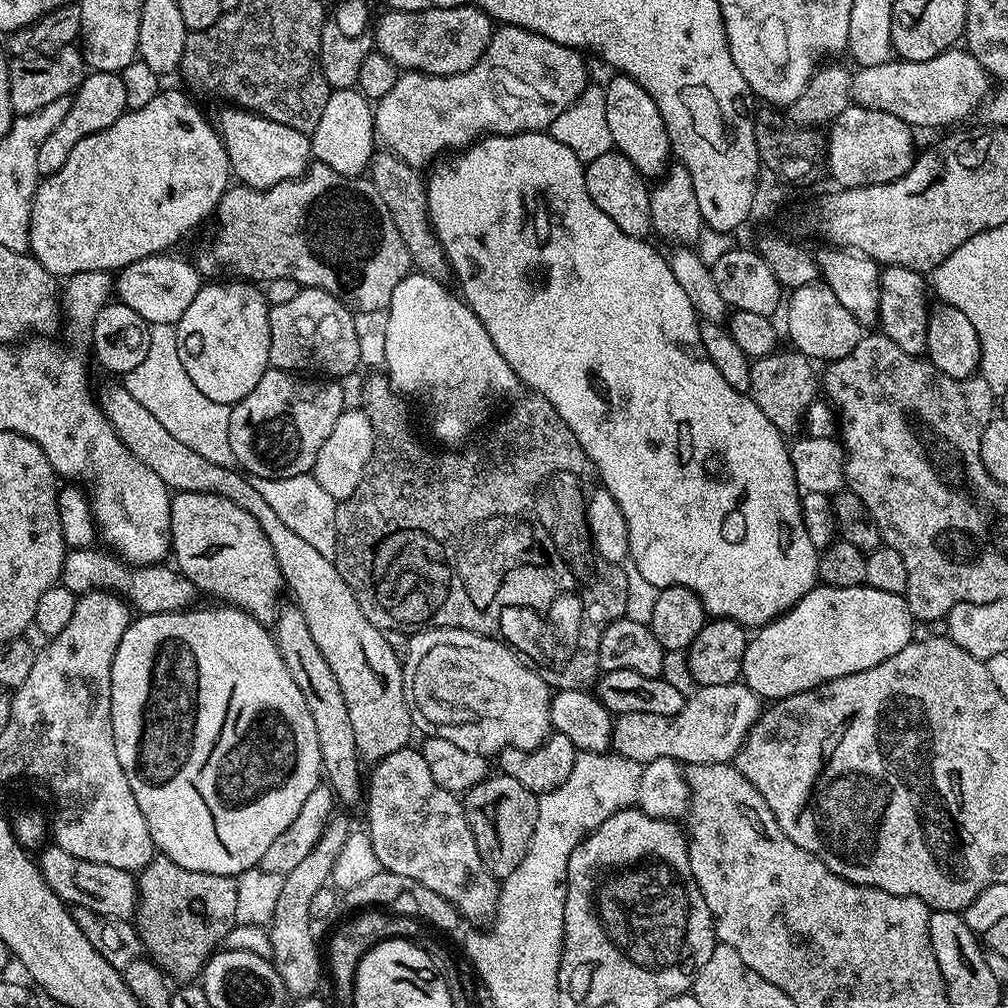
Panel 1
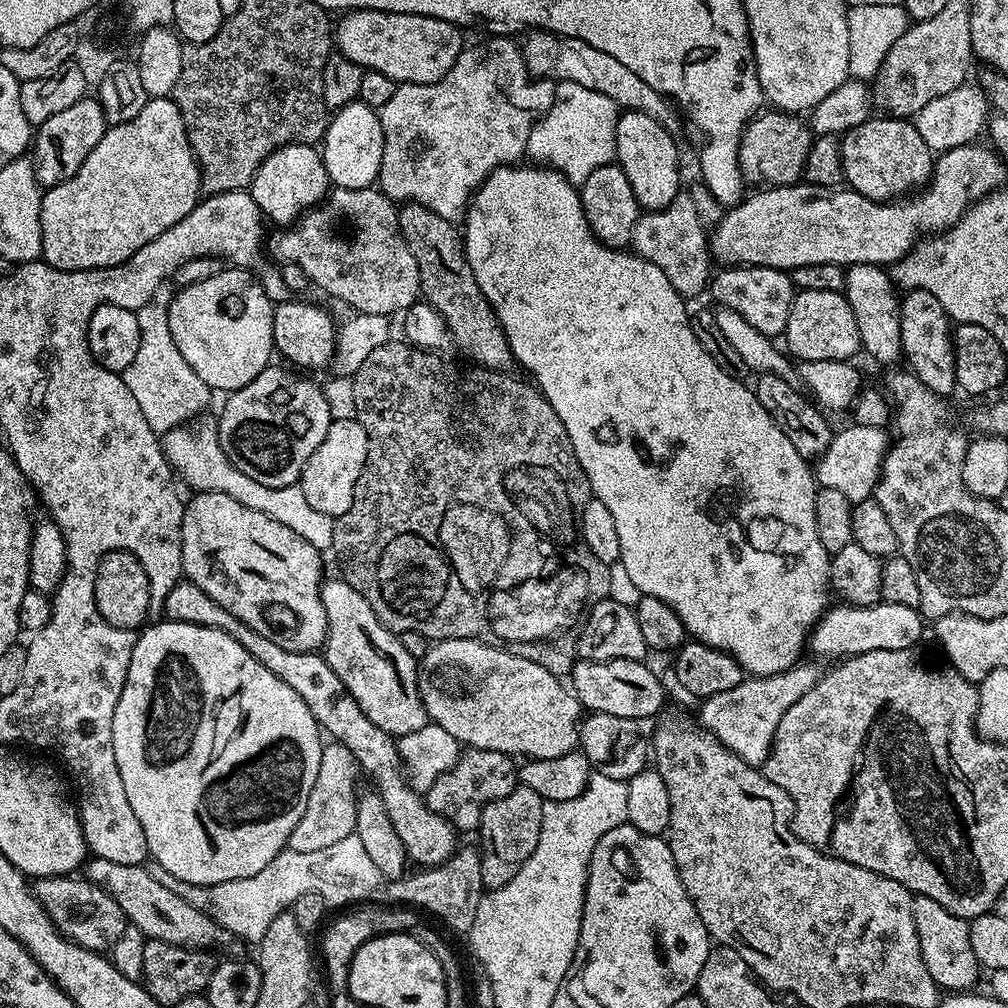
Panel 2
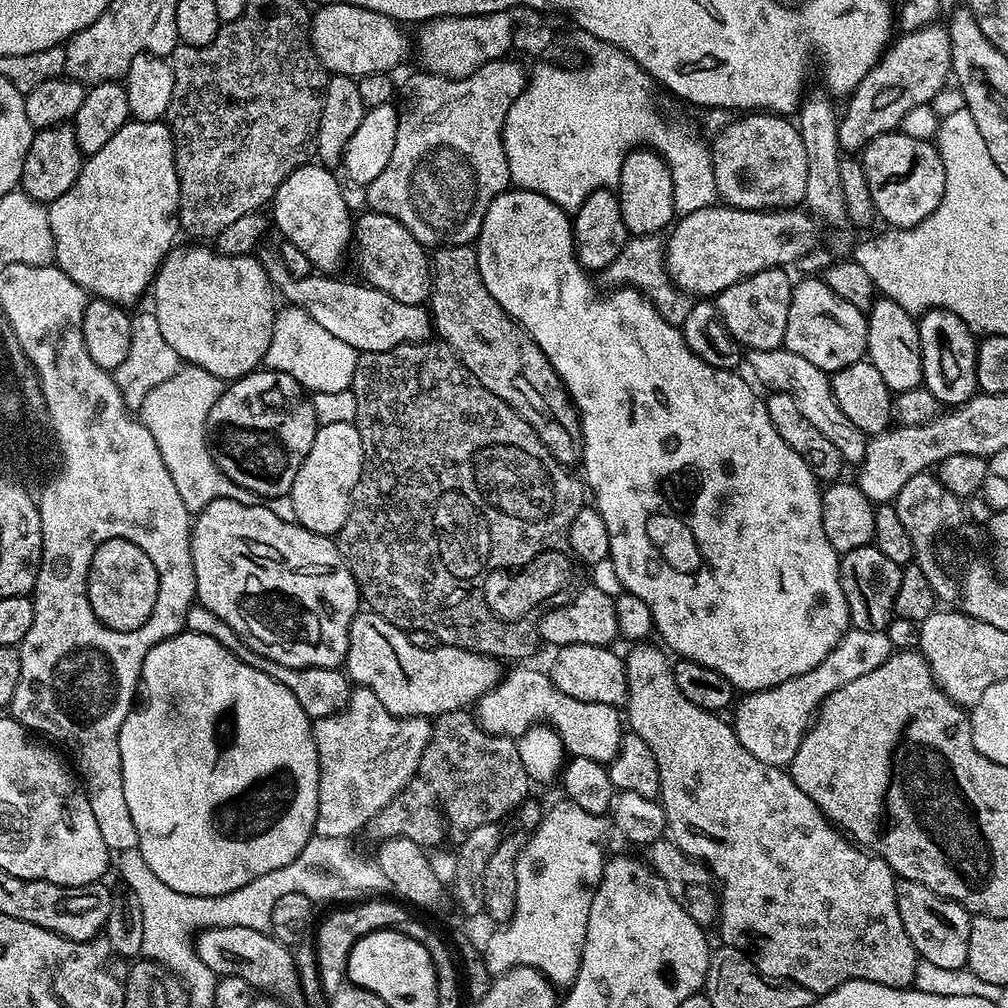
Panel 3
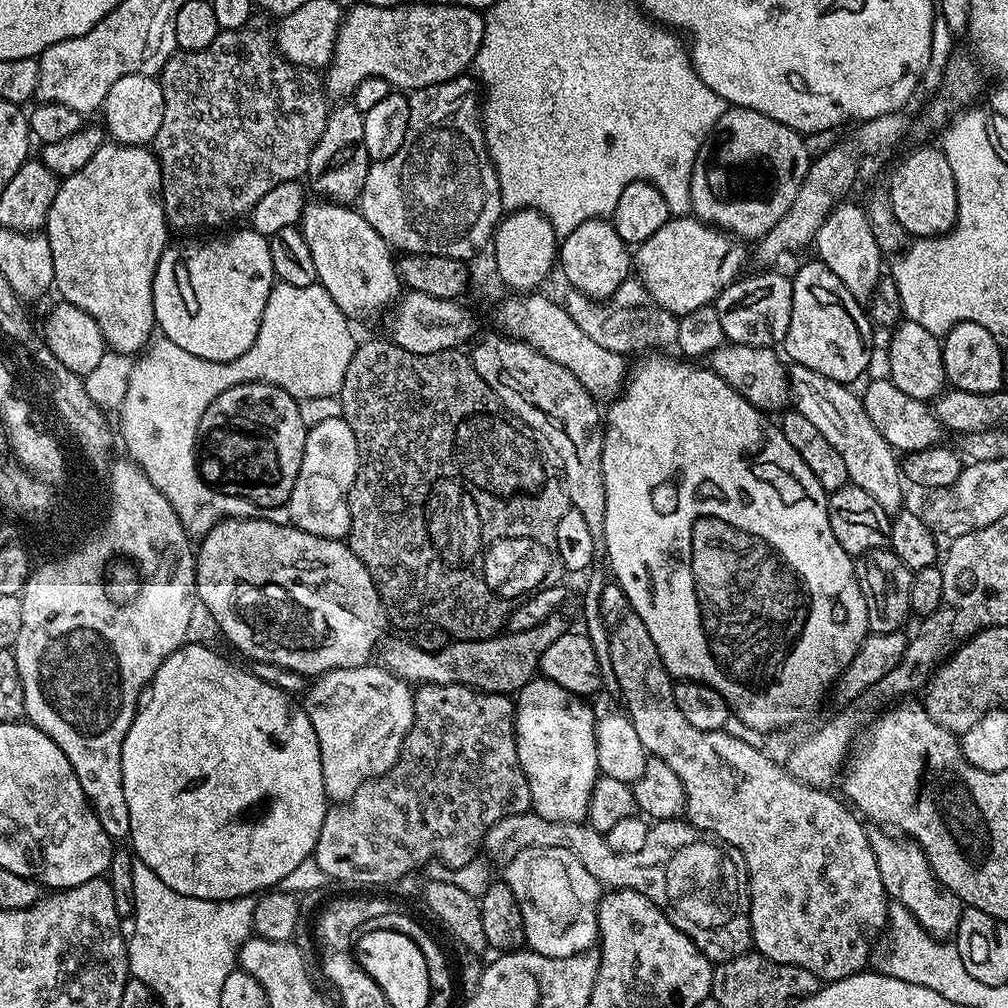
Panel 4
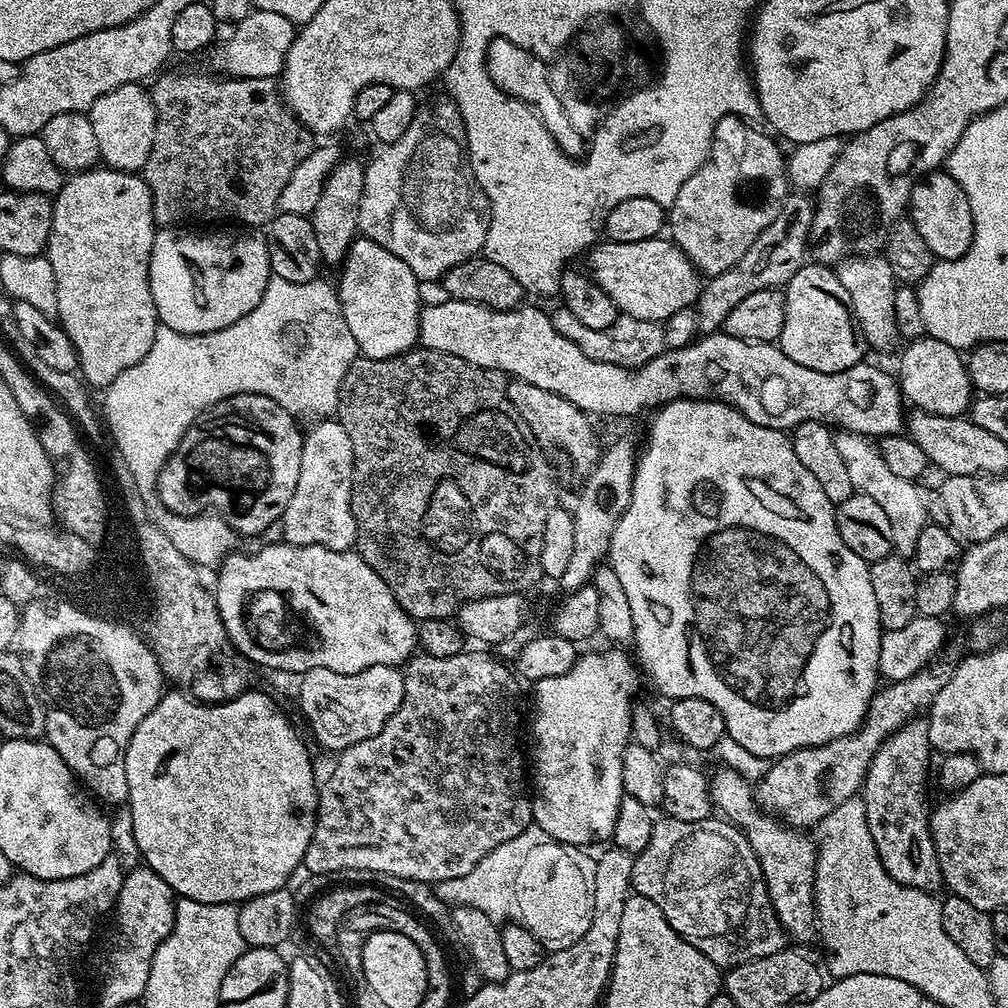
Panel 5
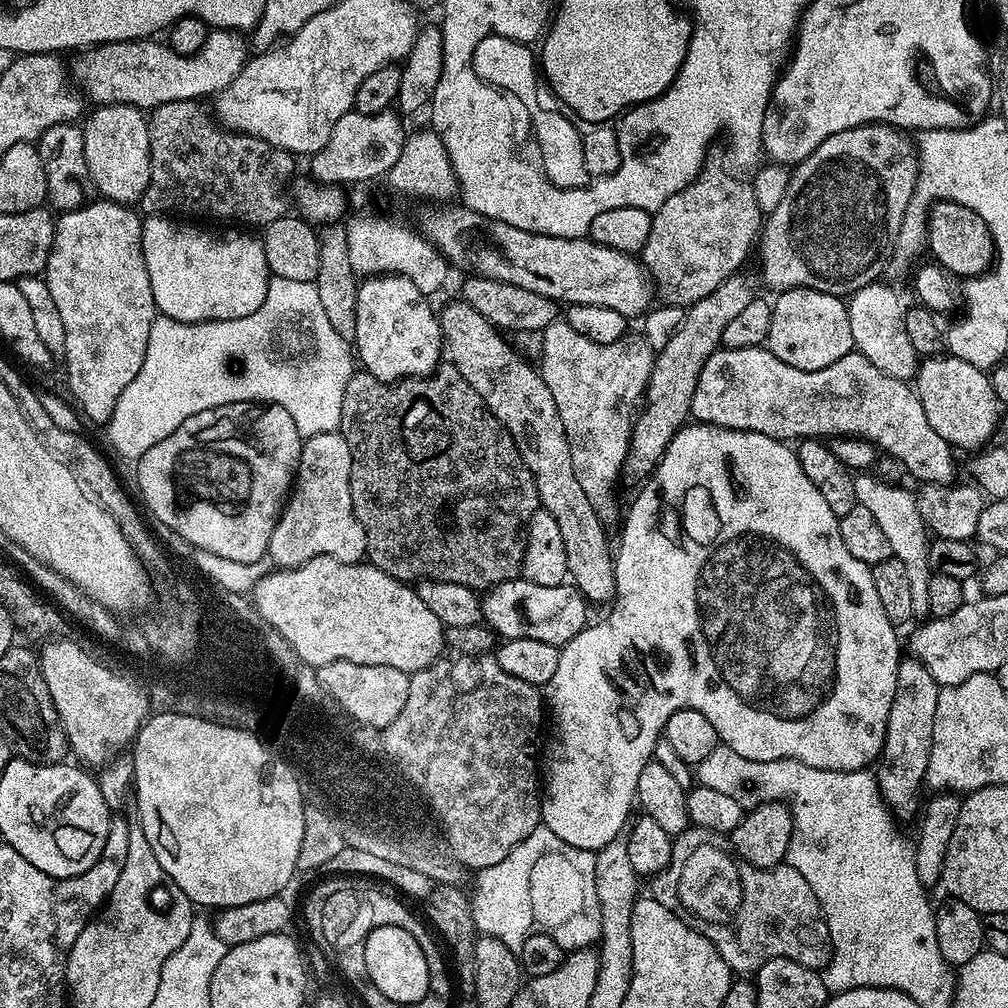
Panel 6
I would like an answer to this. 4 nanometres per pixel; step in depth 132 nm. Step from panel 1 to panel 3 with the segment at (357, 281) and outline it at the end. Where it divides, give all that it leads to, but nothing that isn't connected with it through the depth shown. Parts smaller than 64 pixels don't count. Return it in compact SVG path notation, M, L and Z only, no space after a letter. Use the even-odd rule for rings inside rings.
M364 210L361 216L357 215L354 220L354 231L352 234L352 243L350 245L351 259L356 259L356 268L360 271L359 279L367 284L369 288L377 288L386 294L390 294L390 298L398 298L398 302L406 302L407 304L424 304L432 294L432 269L430 267L430 256L426 251L425 245L418 242L418 238L414 238L414 234L410 234L410 230L406 230L406 226L402 226L402 222L398 222L398 218L390 218L390 214L378 214L371 210Z

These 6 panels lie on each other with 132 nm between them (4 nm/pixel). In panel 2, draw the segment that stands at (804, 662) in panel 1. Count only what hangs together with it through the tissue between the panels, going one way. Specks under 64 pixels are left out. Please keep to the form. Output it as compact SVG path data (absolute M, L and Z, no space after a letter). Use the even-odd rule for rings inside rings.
M881 602L861 608L839 607L829 607L816 623L816 627L812 629L810 648L820 656L847 658L870 650L916 648L919 645L920 635L926 627L919 611L910 606L894 606Z

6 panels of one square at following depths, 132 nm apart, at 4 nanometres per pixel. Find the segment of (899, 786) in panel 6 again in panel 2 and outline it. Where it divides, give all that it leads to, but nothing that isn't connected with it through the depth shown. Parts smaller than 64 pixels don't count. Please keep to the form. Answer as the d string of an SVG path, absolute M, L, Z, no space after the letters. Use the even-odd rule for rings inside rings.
M913 895L914 930L918 930L918 946L922 950L922 962L926 962L926 970L930 970L930 978L934 978L936 987L948 994L964 994L976 984L982 975L978 958L974 958L974 946L970 946L969 921L951 916L934 898Z

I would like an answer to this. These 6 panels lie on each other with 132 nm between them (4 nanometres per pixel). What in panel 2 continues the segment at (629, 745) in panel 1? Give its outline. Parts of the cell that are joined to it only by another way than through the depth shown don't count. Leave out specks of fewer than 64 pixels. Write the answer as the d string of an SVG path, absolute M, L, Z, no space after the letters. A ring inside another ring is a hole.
M797 662L785 672L773 676L754 676L745 678L734 690L726 690L726 694L714 694L699 705L699 727L705 728L725 744L731 752L738 754L748 764L763 765L772 749L774 734L778 730L778 722L782 722L782 714L806 694L821 678L822 668L816 664Z

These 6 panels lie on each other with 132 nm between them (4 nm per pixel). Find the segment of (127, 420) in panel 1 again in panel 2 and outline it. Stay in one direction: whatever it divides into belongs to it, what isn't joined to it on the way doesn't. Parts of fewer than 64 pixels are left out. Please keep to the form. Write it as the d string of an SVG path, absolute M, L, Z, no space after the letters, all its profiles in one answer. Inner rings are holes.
M342 578L329 579L320 589L322 606L326 610L326 622L328 623L328 637L324 640L322 655L324 661L342 678L342 686L358 702L362 714L378 726L378 730L386 730L393 738L399 738L406 734L414 734L414 730L422 730L430 721L428 712L420 700L420 673L418 671L418 660L406 652L397 633L391 632L389 628L379 620L366 598L358 594Z

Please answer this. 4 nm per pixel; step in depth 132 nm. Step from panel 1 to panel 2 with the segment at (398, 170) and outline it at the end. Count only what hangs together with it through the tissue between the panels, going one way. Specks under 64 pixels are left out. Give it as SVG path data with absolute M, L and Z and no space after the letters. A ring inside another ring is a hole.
M405 203L399 214L406 246L410 246L410 254L414 254L418 262L423 299L444 319L454 344L456 340L457 346L472 359L469 361L473 365L493 370L511 369L514 361L510 342L490 302L482 294L474 270L470 270L461 229L453 221L434 214L434 210L426 210L426 206L421 204Z

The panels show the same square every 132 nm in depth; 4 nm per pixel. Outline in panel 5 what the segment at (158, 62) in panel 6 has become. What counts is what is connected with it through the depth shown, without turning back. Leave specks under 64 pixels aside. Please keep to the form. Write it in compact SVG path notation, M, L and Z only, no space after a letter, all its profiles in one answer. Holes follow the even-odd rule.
M257 8L249 10L246 18L239 20L231 31L232 33L224 41L221 39L211 49L211 52L213 51L211 71L227 77L270 80L283 73L286 54L296 38L298 28L290 22L290 18L282 18L282 14L274 14L270 10Z

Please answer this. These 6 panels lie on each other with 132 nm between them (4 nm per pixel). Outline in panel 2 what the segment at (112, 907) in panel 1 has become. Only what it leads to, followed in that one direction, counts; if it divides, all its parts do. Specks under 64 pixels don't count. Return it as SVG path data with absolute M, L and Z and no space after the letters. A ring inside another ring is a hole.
M92 858L87 861L86 878L91 884L97 884L102 890L106 890L106 894L110 898L114 898L114 902L118 902L118 906L122 910L125 921L131 927L142 930L142 934L148 940L161 940L167 944L174 946L182 946L183 948L199 948L201 950L215 949L215 944L220 948L232 948L238 944L238 938L233 932L227 932L221 924L213 920L207 911L202 908L195 908L190 902L186 902L186 898L178 898L178 894L174 894L174 890L170 890L166 886L162 886L162 882L158 882L155 878L150 878L147 867L144 864L135 864L134 866L122 866L119 862L106 862L106 858Z

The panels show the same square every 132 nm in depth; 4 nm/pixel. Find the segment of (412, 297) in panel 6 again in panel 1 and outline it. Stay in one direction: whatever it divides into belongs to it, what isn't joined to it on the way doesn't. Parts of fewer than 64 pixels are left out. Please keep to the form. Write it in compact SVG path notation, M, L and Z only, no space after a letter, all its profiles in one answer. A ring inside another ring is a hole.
M224 106L214 127L228 155L230 172L246 188L269 188L287 180L296 180L308 168L312 157L310 136L278 122L271 116L261 116L255 110L243 112L240 106Z

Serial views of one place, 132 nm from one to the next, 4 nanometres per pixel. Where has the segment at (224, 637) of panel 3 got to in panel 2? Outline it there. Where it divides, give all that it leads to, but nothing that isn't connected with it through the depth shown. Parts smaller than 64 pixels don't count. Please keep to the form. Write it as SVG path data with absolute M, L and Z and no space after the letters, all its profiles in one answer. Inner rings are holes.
M181 578L174 590L170 590L164 603L164 616L169 620L222 630L222 634L230 634L234 642L242 642L246 651L258 658L258 662L262 662L262 666L266 666L266 670L270 670L274 678L282 678L282 682L286 682L286 686L290 686L290 690L294 690L294 694L298 694L298 698L306 702L310 714L314 714L321 729L327 735L329 732L332 735L329 737L335 743L346 746L346 750L354 754L359 769L363 773L365 771L376 783L373 784L375 791L380 793L386 814L390 814L390 822L394 822L394 831L398 834L409 861L416 866L435 866L451 859L458 847L457 829L452 827L445 816L434 814L434 810L428 808L427 799L414 791L408 783L408 777L404 775L404 762L400 759L397 741L386 730L378 730L378 726L374 726L374 722L370 722L370 718L362 714L358 702L354 702L346 686L342 686L342 678L338 678L338 674L330 670L319 651L282 650L282 646L277 646L270 642L270 638L258 634L258 630L246 626L242 618L234 618L230 610L218 606L218 602L214 602L214 598L206 594L206 590L194 586L194 582L187 578Z

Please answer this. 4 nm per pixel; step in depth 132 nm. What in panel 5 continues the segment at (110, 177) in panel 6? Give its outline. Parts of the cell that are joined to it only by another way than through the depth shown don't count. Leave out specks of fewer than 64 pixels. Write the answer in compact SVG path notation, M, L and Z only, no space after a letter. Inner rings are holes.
M139 83L123 84L98 98L94 106L88 109L86 115L90 118L90 126L94 126L94 134L98 138L100 159L107 167L117 168L123 172L139 173L150 158L150 150L154 146L154 126L156 125L156 107L151 95L144 92Z

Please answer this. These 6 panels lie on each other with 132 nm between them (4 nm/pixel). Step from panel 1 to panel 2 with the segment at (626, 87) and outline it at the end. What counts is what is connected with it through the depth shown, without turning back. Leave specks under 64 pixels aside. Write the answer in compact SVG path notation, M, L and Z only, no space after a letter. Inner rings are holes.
M621 111L616 123L616 159L615 163L620 165L620 169L626 174L626 179L630 181L630 190L634 190L634 198L640 203L644 212L657 212L670 202L674 202L676 196L681 195L680 188L680 148L676 145L677 137L669 132L662 125L650 118L650 114L641 112Z

